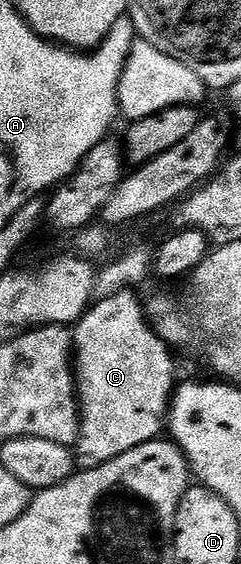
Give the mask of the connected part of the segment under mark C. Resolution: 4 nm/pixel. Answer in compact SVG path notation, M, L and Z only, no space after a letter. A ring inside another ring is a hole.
M125 290L98 300L73 331L80 411L77 463L84 470L100 467L137 445L158 438L167 423L176 382L172 352L151 327L144 306L142 309L134 295Z

